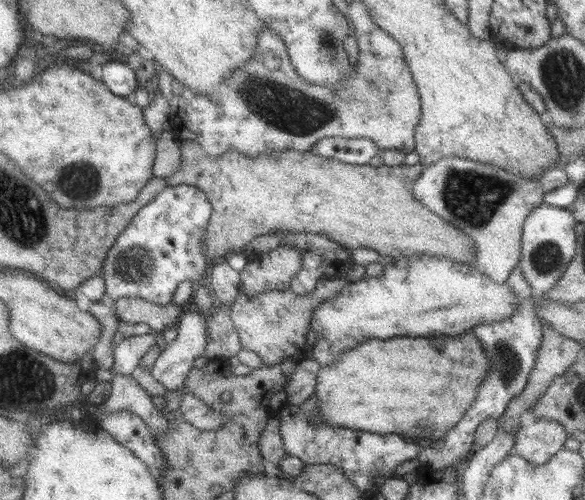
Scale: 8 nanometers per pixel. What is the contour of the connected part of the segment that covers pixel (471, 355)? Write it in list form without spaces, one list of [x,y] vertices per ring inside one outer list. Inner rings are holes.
[[[472,329],[465,330],[462,336],[454,336],[454,338],[450,338],[450,336],[442,338],[442,335],[426,338],[422,338],[422,336],[416,336],[416,338],[394,337],[390,338],[390,340],[374,340],[374,338],[372,338],[372,340],[368,340],[368,342],[358,344],[358,346],[352,348],[352,350],[344,351],[344,354],[340,356],[339,360],[340,362],[335,362],[330,366],[320,367],[315,378],[314,394],[319,404],[318,414],[320,414],[320,418],[337,427],[346,427],[364,432],[372,432],[372,434],[384,435],[390,434],[390,432],[392,432],[392,434],[396,432],[396,416],[398,416],[398,434],[400,436],[406,437],[406,432],[408,432],[410,438],[422,437],[431,440],[443,439],[447,430],[454,428],[454,425],[462,418],[466,410],[470,408],[480,383],[486,376],[487,370],[491,369],[489,365],[491,362],[488,360],[486,353],[482,352],[482,348],[480,348],[480,344],[478,344],[478,338],[475,338]]]

